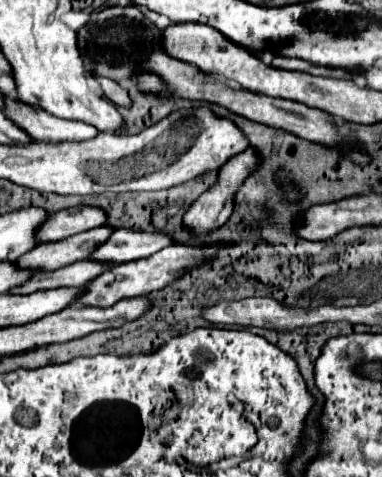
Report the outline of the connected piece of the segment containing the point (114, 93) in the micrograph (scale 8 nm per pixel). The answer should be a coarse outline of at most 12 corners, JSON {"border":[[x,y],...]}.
{"border":[[96,76],[104,96],[130,108],[128,92],[114,80]]}

